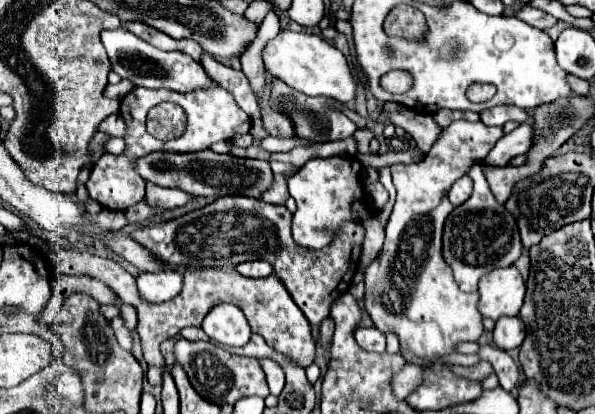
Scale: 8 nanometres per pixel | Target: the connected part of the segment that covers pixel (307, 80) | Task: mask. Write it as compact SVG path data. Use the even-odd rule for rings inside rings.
M282 29L272 41L262 49L262 61L266 71L290 85L292 89L312 95L312 97L330 97L340 103L350 103L356 95L356 81L344 59L344 55L326 39L312 33L298 33L292 29Z

